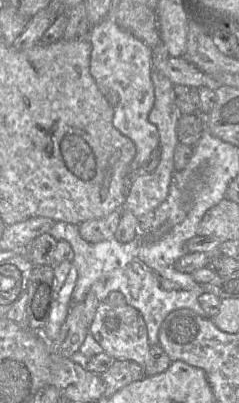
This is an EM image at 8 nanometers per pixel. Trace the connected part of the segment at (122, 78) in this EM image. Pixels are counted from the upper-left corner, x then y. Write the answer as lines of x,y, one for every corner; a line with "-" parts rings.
110,18
93,26
89,41
92,44
90,73
99,90
114,110
113,125
135,145
136,155
130,164
130,179
141,172
142,166
159,147
157,127
149,121
155,94
152,75
152,49
132,34
121,29

